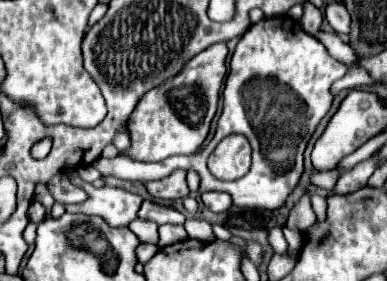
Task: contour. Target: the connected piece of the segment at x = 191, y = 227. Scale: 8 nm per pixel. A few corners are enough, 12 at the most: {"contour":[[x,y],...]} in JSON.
{"contour":[[188,218],[184,228],[190,238],[208,240],[212,226],[202,218]]}

